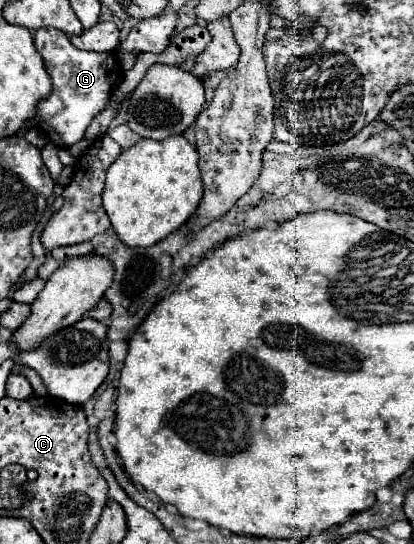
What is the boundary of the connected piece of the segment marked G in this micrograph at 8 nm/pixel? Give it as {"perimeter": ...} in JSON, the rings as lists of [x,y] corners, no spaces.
{"perimeter":[[[38,28],[34,32],[34,46],[44,60],[46,72],[50,74],[52,92],[38,102],[36,114],[34,118],[30,118],[30,122],[26,122],[26,126],[46,132],[58,146],[76,144],[84,138],[84,132],[92,118],[104,110],[110,90],[122,76],[120,64],[114,54],[98,54],[76,48],[70,38],[56,28]]]}

